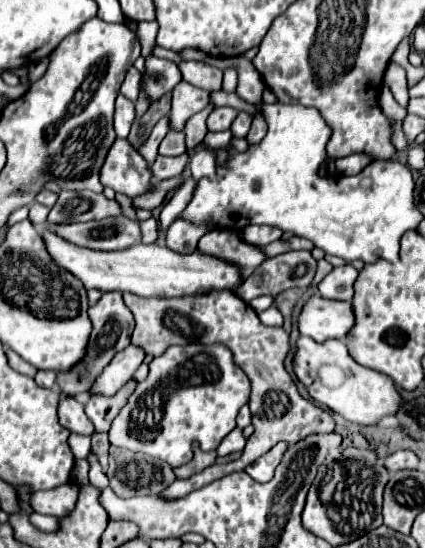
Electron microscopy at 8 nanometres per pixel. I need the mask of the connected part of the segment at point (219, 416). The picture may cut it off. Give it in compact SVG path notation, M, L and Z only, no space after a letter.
M173 345L163 355L155 357L149 363L149 375L145 381L137 383L131 399L127 399L125 407L113 419L109 429L109 443L117 447L125 447L129 451L139 451L157 459L167 461L171 467L185 465L193 459L193 443L199 445L201 451L217 449L227 433L235 429L235 419L239 409L249 401L249 379L247 375L235 367L231 359L231 351L223 345Z

